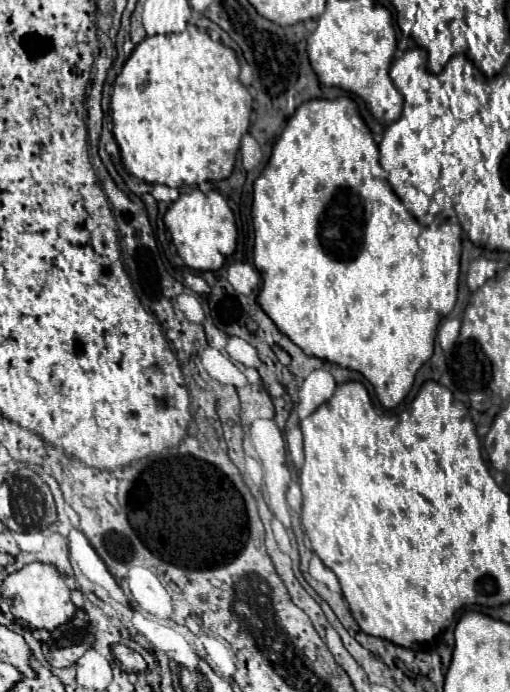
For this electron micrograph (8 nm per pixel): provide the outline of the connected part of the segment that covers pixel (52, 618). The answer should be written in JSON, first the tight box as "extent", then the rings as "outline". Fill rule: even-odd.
{"extent":[2,563,76,631],"outline":[[[30,563],[24,569],[8,575],[2,587],[4,587],[4,597],[8,597],[12,603],[12,615],[16,619],[26,621],[30,629],[54,631],[56,627],[68,623],[76,613],[76,605],[70,599],[72,591],[68,589],[62,573],[54,565]]]}

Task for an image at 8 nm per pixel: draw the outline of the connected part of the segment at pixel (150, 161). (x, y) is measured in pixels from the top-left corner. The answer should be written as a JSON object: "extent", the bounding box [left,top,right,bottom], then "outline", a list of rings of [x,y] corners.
{"extent":[112,25,252,187],"outline":[[[190,25],[182,33],[146,37],[136,45],[112,93],[114,137],[120,145],[126,169],[146,183],[166,183],[168,187],[196,187],[204,181],[230,177],[240,139],[248,131],[252,115],[252,97],[238,81],[238,73],[236,51],[224,47],[220,41],[212,41],[210,35],[196,25]]]}

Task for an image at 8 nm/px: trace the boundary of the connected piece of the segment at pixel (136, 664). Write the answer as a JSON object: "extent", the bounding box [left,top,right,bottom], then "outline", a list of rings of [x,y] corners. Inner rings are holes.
{"extent":[112,645,148,673],"outline":[[[112,645],[112,653],[114,653],[114,657],[122,663],[122,667],[124,667],[126,671],[144,673],[144,671],[148,669],[148,665],[146,665],[146,661],[142,659],[142,655],[136,653],[136,651],[132,651],[132,649],[126,647],[126,645]]]}

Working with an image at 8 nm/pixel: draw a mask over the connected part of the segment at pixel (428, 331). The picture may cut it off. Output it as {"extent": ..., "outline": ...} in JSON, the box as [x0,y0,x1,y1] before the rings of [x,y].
{"extent":[252,97,462,409],"outline":[[[352,97],[338,99],[310,99],[304,101],[290,117],[286,129],[282,131],[278,143],[272,149],[270,161],[264,173],[254,181],[254,203],[252,203],[252,223],[254,223],[254,265],[262,275],[262,291],[258,295],[260,307],[270,315],[278,329],[288,335],[306,355],[334,361],[340,367],[360,371],[376,389],[380,403],[386,409],[394,409],[410,391],[416,371],[432,357],[434,337],[444,315],[448,315],[456,303],[458,293],[458,273],[460,273],[460,251],[462,251],[462,227],[456,217],[446,219],[442,225],[422,225],[418,223],[408,207],[398,199],[394,189],[388,185],[388,175],[380,167],[378,145],[372,139],[372,131],[364,123],[358,111],[358,103]]]}

